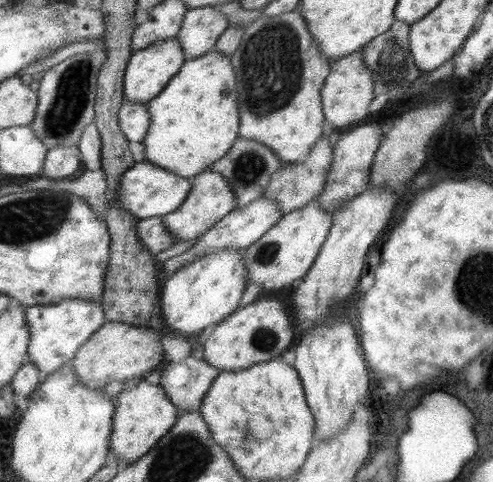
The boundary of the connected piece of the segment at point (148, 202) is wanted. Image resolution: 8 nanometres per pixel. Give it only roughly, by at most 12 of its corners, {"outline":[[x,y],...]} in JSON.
{"outline":[[143,160],[121,175],[116,204],[139,219],[183,204],[191,179]]}

